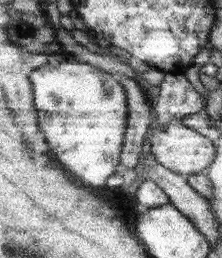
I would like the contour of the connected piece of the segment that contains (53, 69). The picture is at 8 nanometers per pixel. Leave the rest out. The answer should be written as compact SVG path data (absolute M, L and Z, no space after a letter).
M64 52L51 53L50 60L45 66L34 69L31 82L34 88L34 104L39 110L41 130L47 134L49 144L53 146L55 158L71 172L80 183L97 189L106 186L108 180L122 170L121 155L127 132L129 107L127 104L126 88L115 74L105 72L97 66L73 60Z

